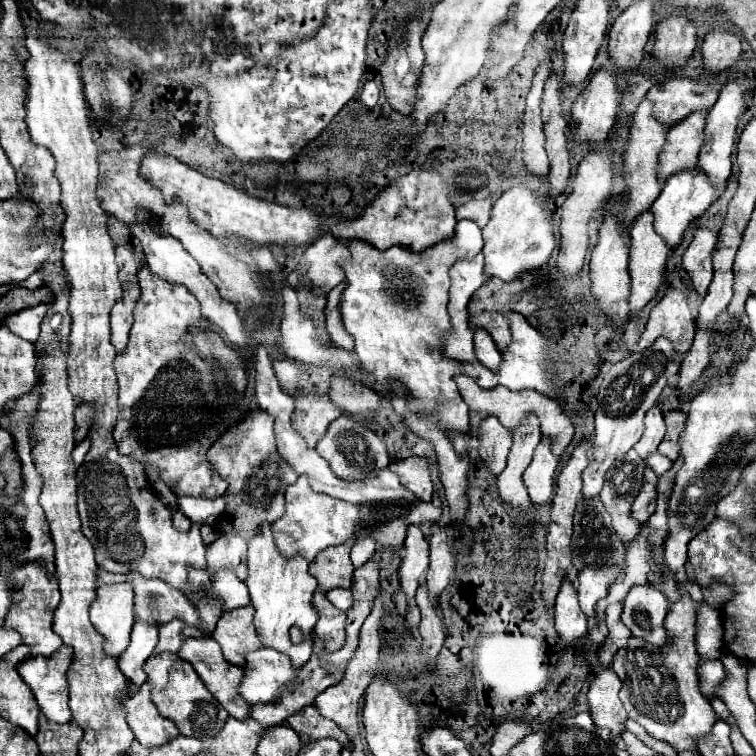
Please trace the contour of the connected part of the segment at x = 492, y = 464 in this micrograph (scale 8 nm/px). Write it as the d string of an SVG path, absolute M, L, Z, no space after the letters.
M485 418L481 422L481 444L479 456L493 474L499 474L507 464L507 454L513 444L513 436L507 428L501 426L497 418Z

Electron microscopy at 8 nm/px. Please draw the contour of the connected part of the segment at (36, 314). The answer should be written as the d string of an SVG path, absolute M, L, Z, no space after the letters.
M39 304L39 306L33 306L33 308L25 308L25 310L19 310L15 314L9 314L5 318L5 324L9 326L9 330L25 340L29 340L31 344L37 342L39 338L39 326L43 322L47 314L47 306L45 304Z

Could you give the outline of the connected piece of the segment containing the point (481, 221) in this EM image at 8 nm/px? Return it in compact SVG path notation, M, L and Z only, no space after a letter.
M487 196L483 200L471 200L469 204L461 204L455 208L455 216L457 220L461 218L469 218L473 220L479 228L485 228L491 216L491 206L493 206L493 198Z

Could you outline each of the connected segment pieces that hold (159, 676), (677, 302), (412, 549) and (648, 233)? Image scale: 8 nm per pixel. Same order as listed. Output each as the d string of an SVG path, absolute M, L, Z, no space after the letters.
M157 654L151 656L143 670L147 672L147 680L151 684L151 698L159 710L159 714L163 718L169 718L175 722L177 730L191 736L189 732L193 732L193 736L201 736L201 734L209 734L209 730L215 728L215 724L225 724L229 714L225 712L225 708L221 708L221 704L217 704L217 700L213 698L213 694L205 688L205 684L201 682L201 678L197 676L197 672L193 670L193 666L185 660L181 660L177 654Z
M669 286L665 296L655 304L645 324L645 330L639 338L639 348L647 348L655 342L657 336L665 336L673 342L677 352L687 352L693 342L695 322L689 310L687 294L681 288Z
M419 526L407 528L407 538L403 544L403 560L399 564L399 582L407 596L407 620L411 624L419 622L419 608L415 604L415 590L421 584L429 568L429 544L425 542Z
M651 210L643 212L637 216L637 220L629 228L631 236L631 252L629 252L629 272L631 272L631 298L629 306L631 312L639 312L655 294L657 288L663 282L663 272L665 272L665 262L669 256L669 246L665 246L665 240L661 240L653 228L653 214Z

